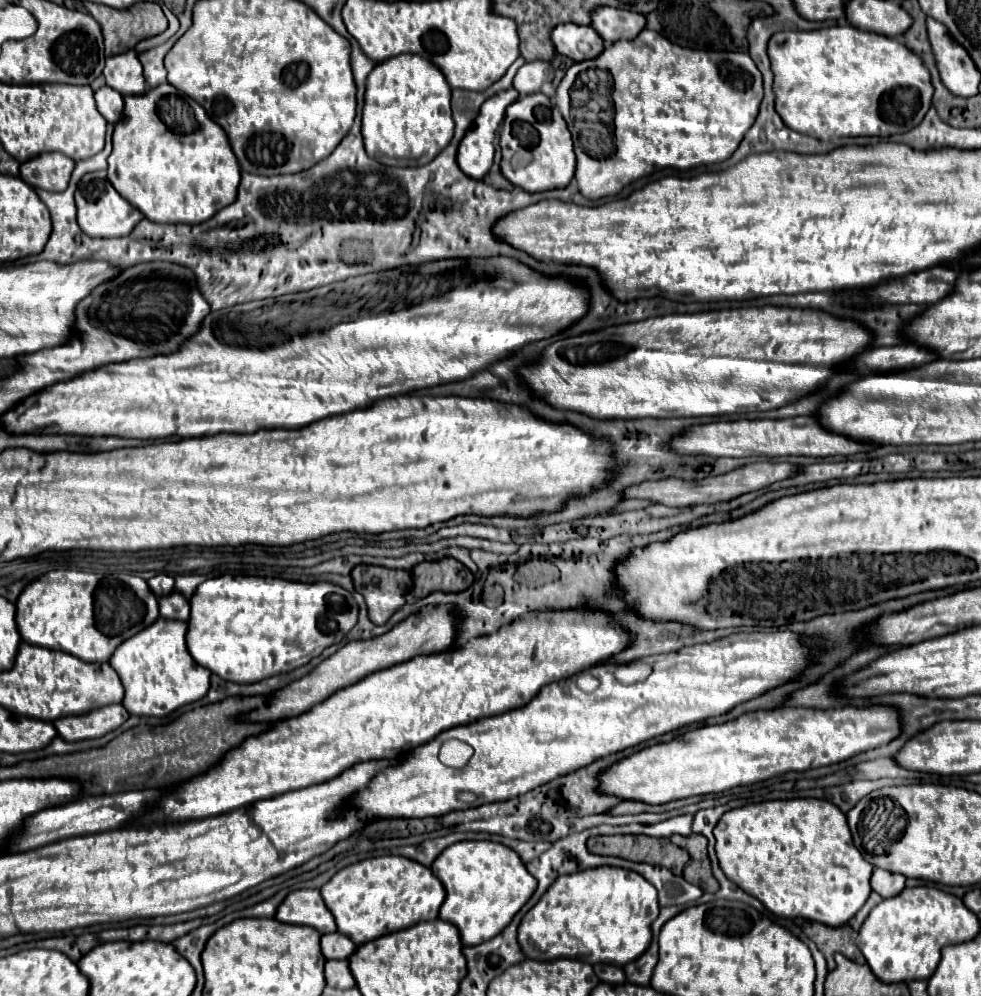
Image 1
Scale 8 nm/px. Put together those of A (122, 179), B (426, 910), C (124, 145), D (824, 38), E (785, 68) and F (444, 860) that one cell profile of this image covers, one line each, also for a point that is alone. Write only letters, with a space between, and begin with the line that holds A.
A C
B
D E
F

